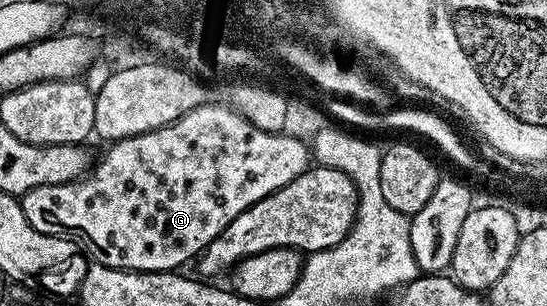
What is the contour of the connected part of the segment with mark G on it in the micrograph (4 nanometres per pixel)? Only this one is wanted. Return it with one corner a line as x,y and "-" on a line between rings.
216,103
200,105
187,111
187,115
183,115
177,121
159,127
155,131
147,131
143,135
124,137
122,141
112,142
106,148
109,150
102,157
100,154
99,160
80,181
44,185
27,191
19,198
23,207
23,215
27,215
27,223
31,223
31,227
35,227
35,231
43,231
43,235
51,235
59,239
71,239
71,243
75,243
82,254
86,253
89,256
90,262
116,269
134,269
140,273
177,271
182,268
181,264
184,261
191,260
190,262
192,262
202,253
238,215
247,211
247,207
251,207
259,199
279,191
279,187
287,187
287,183
291,183
291,179
299,179
299,175
303,175
305,170
310,168
310,146
306,142
304,145
297,137
288,137
287,134
288,132
285,131
280,133
263,131
252,125
242,113
238,113
236,109
225,103
222,105
216,105

